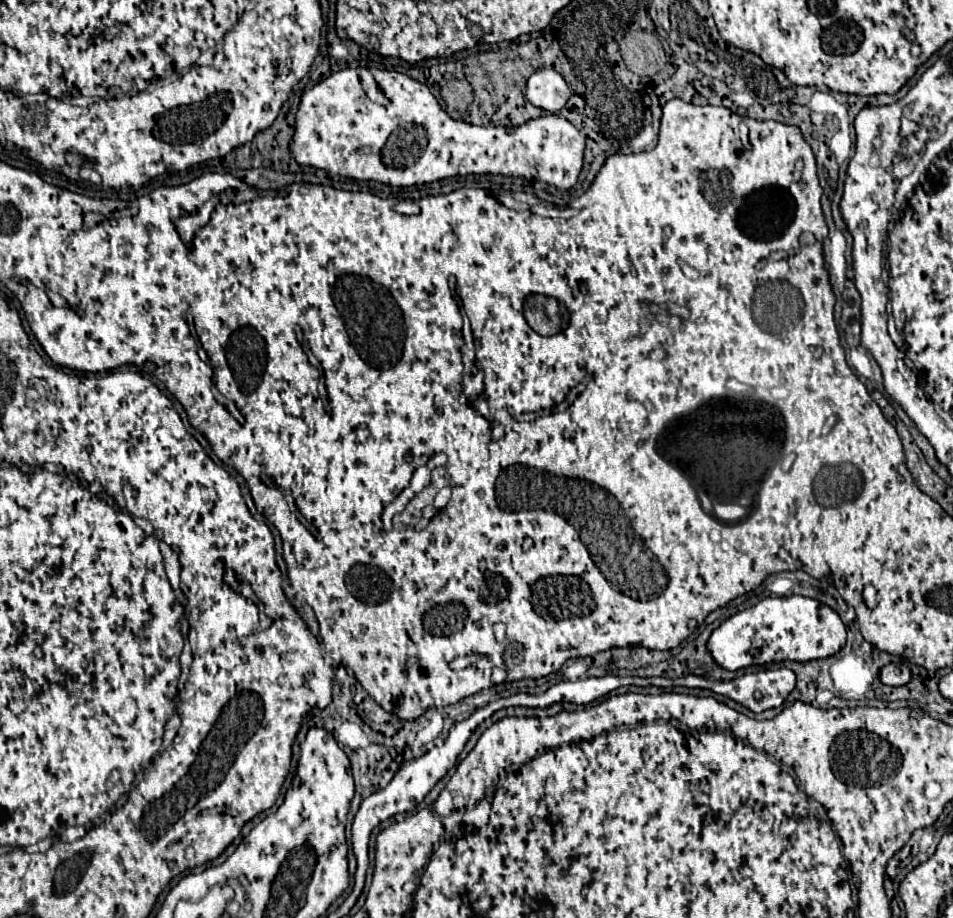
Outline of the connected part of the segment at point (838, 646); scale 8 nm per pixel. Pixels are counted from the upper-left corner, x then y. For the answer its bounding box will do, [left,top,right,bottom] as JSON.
[707,597,847,671]

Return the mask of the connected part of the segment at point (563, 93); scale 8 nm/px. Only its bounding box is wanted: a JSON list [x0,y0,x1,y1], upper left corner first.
[525,67,571,113]

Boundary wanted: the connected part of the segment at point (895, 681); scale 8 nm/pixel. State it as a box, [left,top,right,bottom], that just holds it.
[879,663,911,687]

